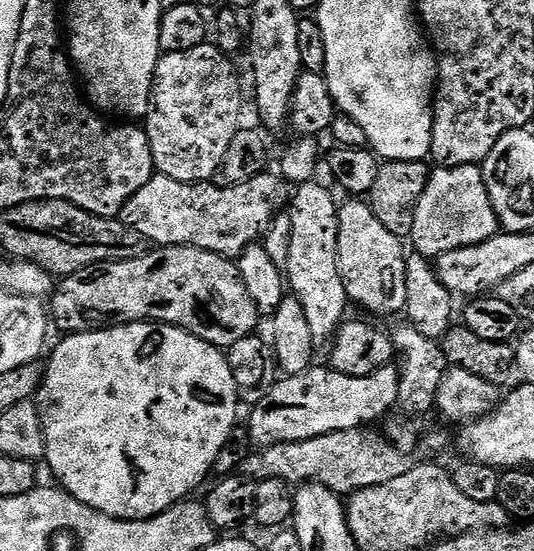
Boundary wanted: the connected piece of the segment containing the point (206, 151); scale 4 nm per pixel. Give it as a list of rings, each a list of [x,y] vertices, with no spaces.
[[[208,41],[194,49],[186,49],[186,53],[161,54],[154,69],[152,106],[146,116],[150,149],[159,174],[183,183],[207,183],[217,178],[226,149],[230,149],[230,141],[234,141],[236,132],[242,127],[240,110],[244,107],[244,99],[240,96],[240,75],[232,63],[235,62]]]

